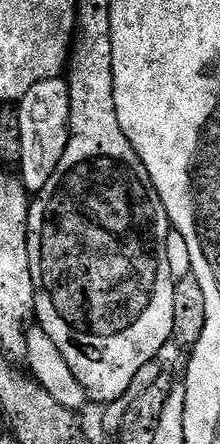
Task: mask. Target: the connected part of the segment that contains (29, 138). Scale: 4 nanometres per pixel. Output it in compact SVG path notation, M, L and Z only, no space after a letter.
M59 77L40 81L40 85L32 85L28 93L17 104L22 131L22 157L20 160L20 178L26 186L27 192L37 193L44 189L44 185L52 177L60 157L64 157L64 149L70 140L70 85L65 78Z

